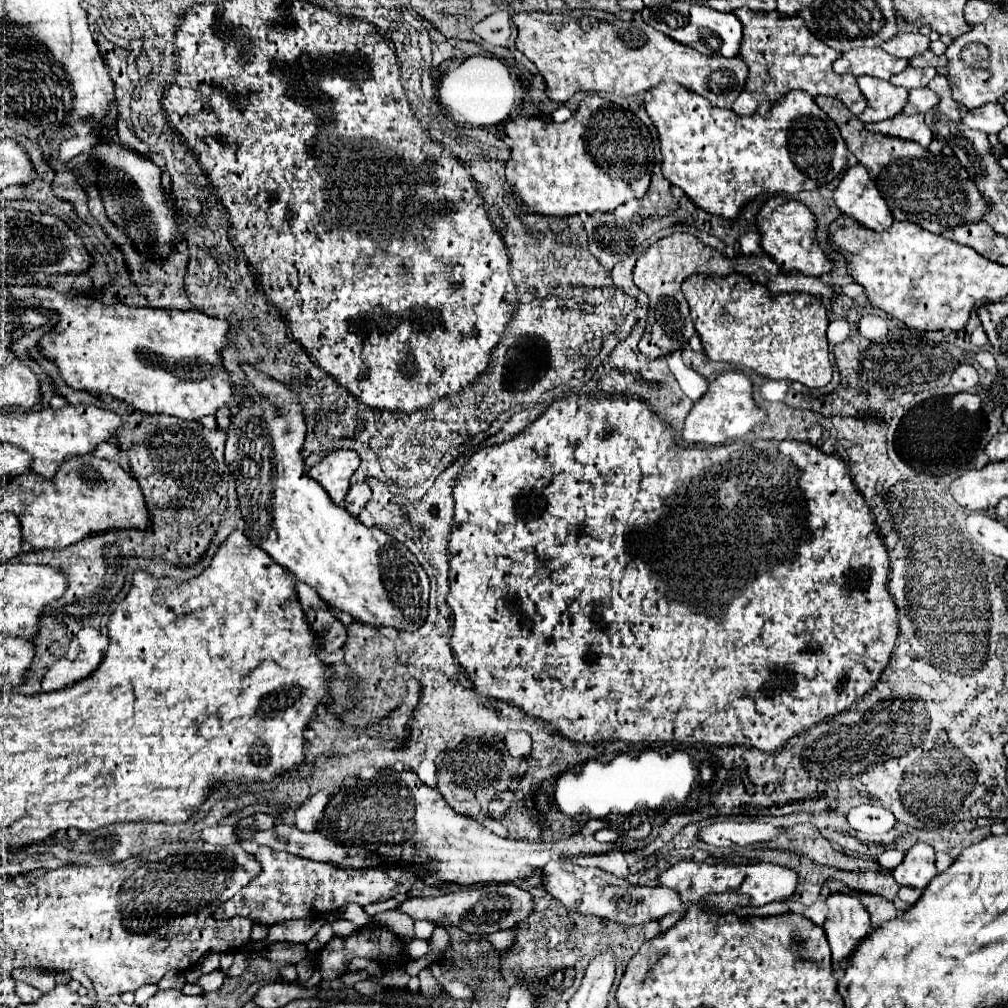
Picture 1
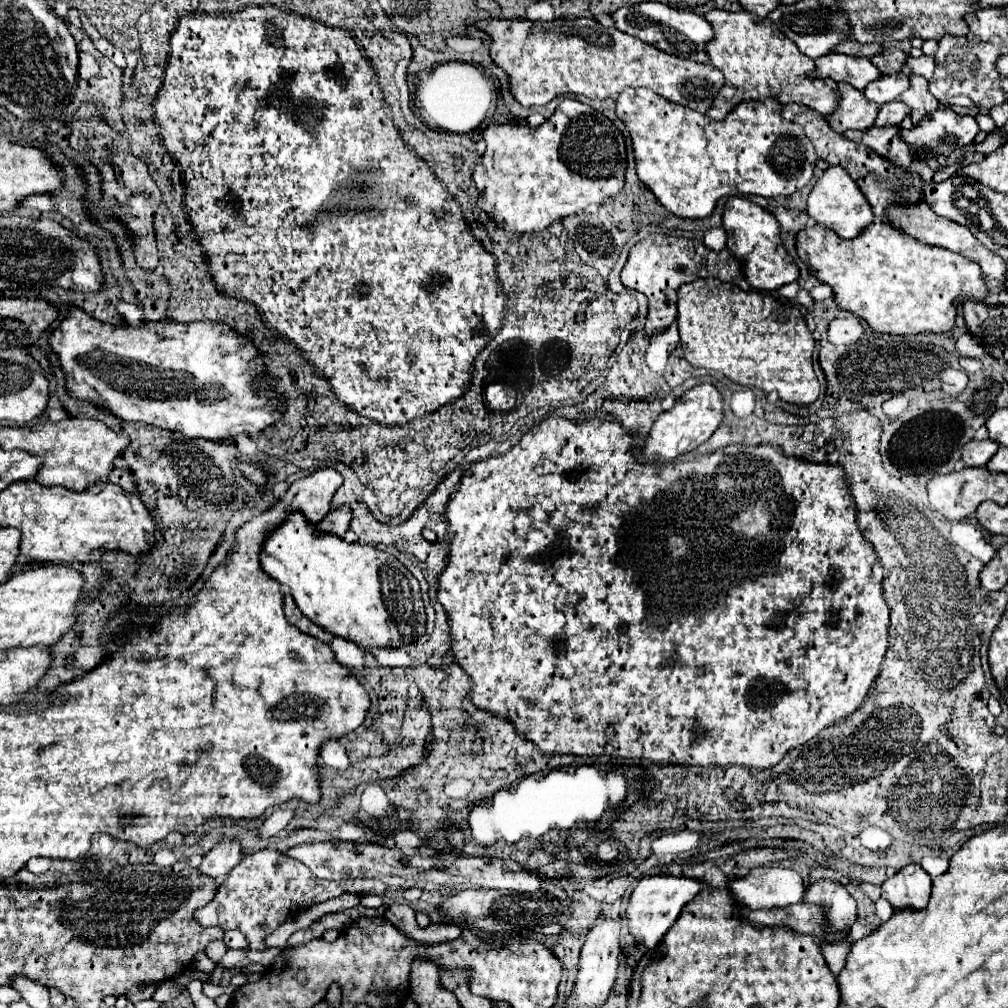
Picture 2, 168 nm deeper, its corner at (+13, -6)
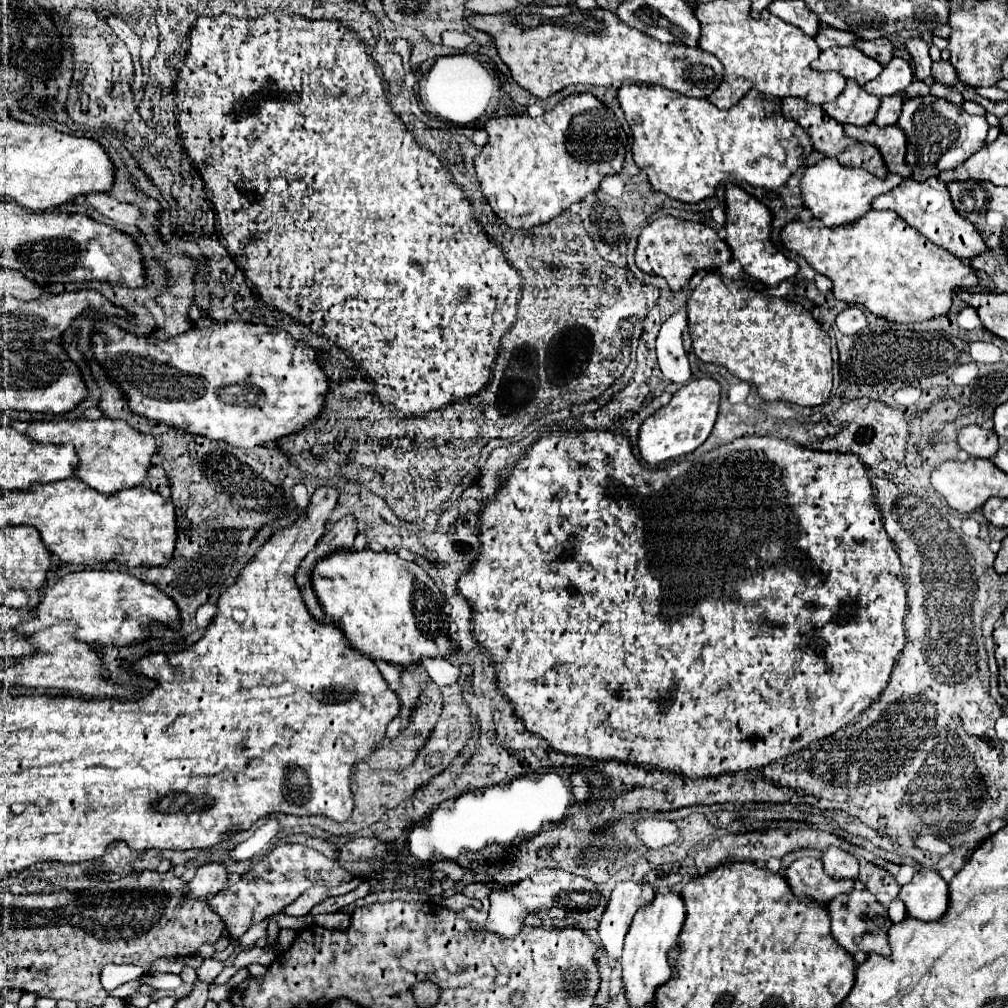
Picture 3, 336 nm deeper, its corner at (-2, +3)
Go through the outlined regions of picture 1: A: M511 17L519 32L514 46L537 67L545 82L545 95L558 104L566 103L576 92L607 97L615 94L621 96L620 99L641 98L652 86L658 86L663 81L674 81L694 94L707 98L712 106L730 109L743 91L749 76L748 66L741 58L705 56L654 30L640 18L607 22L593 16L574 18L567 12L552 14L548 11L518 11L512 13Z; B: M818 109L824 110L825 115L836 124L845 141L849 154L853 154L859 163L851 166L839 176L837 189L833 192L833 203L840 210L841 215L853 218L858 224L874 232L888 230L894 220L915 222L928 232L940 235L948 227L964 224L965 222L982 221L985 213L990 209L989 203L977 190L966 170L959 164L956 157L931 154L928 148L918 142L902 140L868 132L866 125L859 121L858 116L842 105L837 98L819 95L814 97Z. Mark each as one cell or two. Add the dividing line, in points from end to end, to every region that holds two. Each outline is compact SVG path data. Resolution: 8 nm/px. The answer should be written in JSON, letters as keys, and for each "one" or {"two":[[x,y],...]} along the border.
{"A":"one","B":{"two":[[859,163],[866,170],[894,219]]}}

